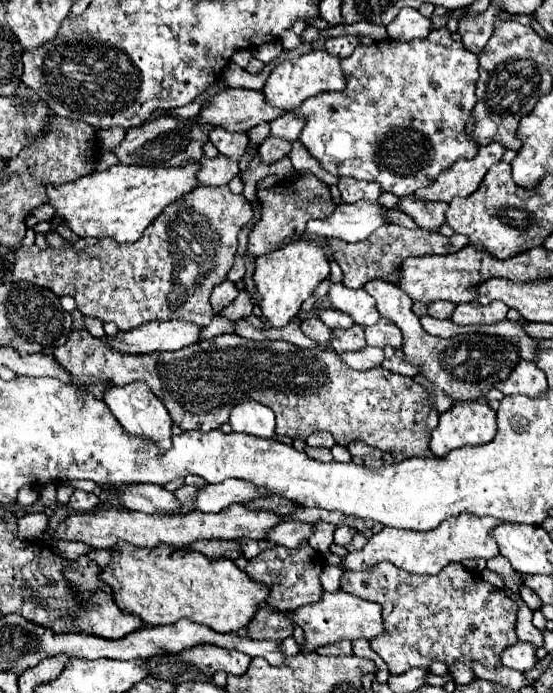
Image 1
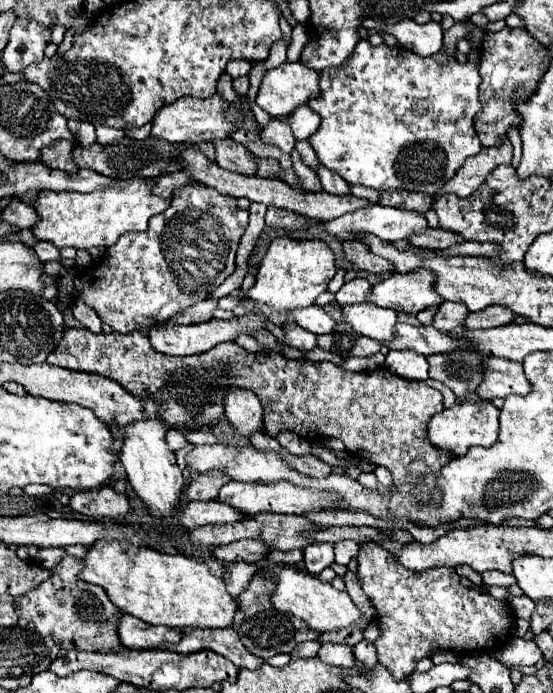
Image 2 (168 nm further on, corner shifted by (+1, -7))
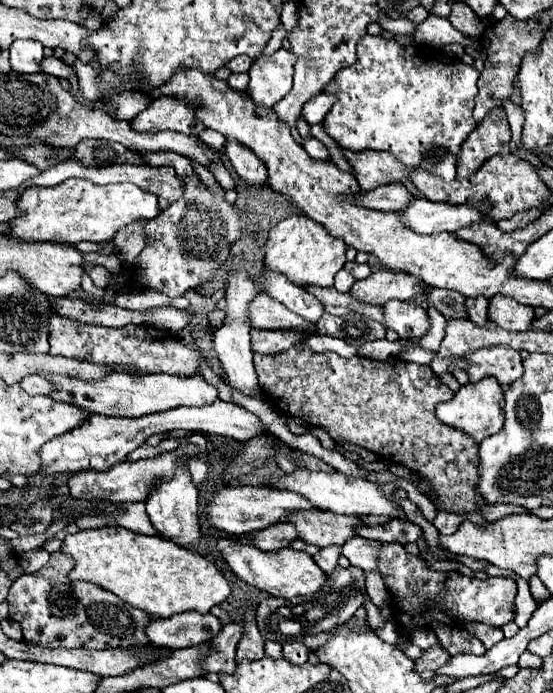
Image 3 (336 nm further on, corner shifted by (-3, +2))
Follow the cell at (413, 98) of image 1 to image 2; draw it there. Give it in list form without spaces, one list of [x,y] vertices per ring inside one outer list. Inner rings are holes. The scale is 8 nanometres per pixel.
[[[360,40],[344,66],[320,72],[320,94],[310,98],[308,106],[320,114],[322,124],[310,136],[310,144],[318,160],[348,184],[364,184],[374,190],[418,190],[432,196],[458,172],[468,156],[482,150],[474,130],[474,116],[480,110],[478,84],[478,66],[460,64],[444,50],[422,58],[400,46],[372,46],[368,40]]]

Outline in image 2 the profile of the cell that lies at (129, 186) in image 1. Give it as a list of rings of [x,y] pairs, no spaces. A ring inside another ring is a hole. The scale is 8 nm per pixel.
[[[144,178],[118,180],[114,188],[82,194],[82,192],[38,192],[34,208],[40,216],[32,234],[36,240],[52,242],[56,248],[72,246],[76,250],[88,248],[110,248],[126,232],[144,232],[148,220],[154,214],[164,212],[170,206],[170,200],[162,200],[152,194],[152,184]]]

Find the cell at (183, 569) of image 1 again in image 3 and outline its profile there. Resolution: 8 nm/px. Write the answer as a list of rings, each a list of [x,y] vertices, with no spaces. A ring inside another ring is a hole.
[[[102,527],[68,535],[60,549],[76,563],[70,573],[72,581],[102,585],[132,607],[146,611],[150,617],[166,619],[184,611],[208,613],[230,595],[228,581],[212,561],[170,539],[140,535],[124,527]]]

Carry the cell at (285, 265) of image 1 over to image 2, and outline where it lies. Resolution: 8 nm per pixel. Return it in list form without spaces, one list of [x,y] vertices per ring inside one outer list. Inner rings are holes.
[[[288,236],[274,238],[260,262],[256,284],[248,290],[248,298],[268,304],[274,312],[292,312],[314,304],[318,294],[326,292],[328,282],[336,274],[334,252],[322,240],[292,240]]]

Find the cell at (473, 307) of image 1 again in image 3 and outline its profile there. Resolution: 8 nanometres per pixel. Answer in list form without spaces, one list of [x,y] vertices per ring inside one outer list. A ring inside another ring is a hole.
[[[498,295],[490,299],[488,319],[508,331],[528,331],[534,319],[534,309]]]

